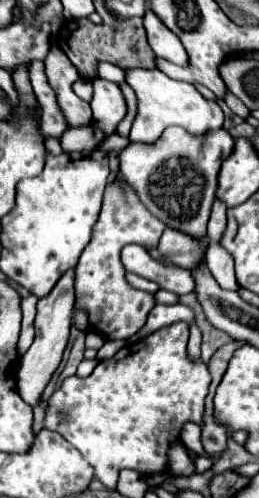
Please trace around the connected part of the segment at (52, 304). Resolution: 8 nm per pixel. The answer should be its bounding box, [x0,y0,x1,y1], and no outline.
[18,268,74,406]

